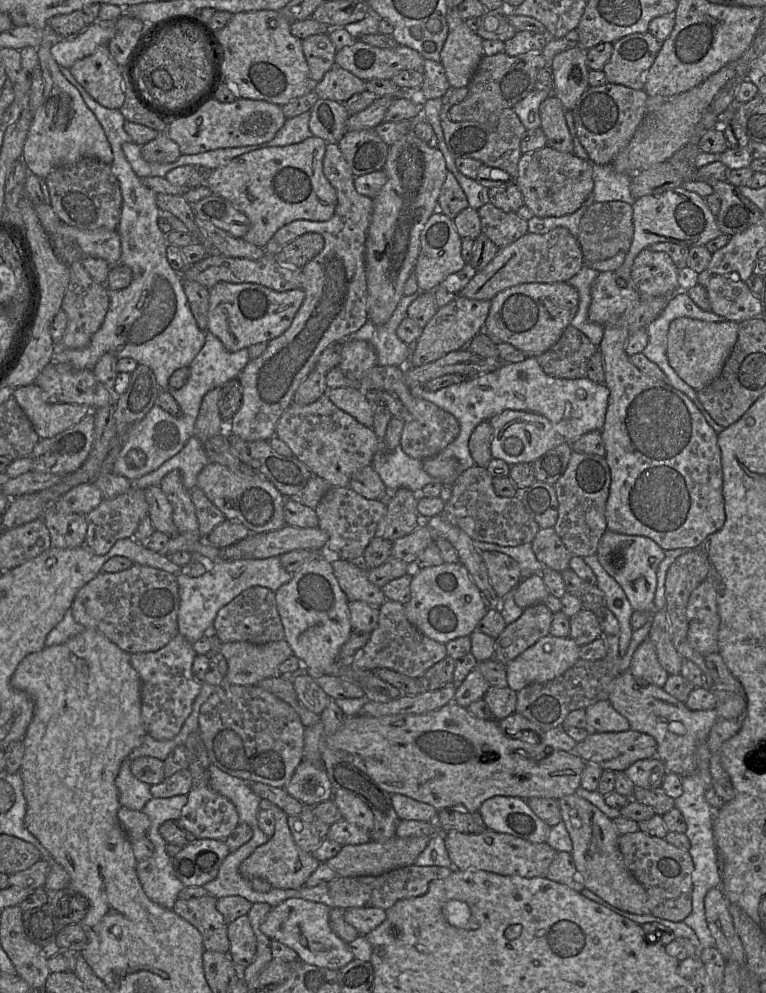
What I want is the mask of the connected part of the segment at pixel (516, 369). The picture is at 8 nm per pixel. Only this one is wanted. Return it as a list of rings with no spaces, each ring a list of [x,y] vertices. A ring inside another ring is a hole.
[[[529,356],[521,362],[503,363],[497,369],[465,379],[461,383],[429,391],[422,385],[410,386],[414,396],[428,400],[455,416],[460,425],[458,436],[447,445],[438,457],[454,457],[462,471],[475,465],[469,450],[473,430],[483,421],[504,410],[523,410],[546,417],[569,443],[594,430],[601,431],[606,417],[609,389],[587,377],[578,379],[555,378],[546,374],[536,357]]]

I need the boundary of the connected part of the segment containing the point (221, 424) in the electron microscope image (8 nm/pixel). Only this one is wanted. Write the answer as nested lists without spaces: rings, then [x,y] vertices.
[[[221,388],[208,391],[202,399],[195,423],[195,436],[201,442],[226,431],[226,421],[219,412]]]

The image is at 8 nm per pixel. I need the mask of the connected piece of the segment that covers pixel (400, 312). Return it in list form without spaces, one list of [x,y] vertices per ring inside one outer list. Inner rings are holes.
[[[419,288],[408,296],[403,296],[393,312],[389,321],[376,325],[367,322],[347,339],[365,340],[371,343],[377,354],[378,366],[398,366],[404,368],[410,363],[411,351],[407,343],[397,336],[397,328],[401,321],[407,317],[409,305],[422,293]]]

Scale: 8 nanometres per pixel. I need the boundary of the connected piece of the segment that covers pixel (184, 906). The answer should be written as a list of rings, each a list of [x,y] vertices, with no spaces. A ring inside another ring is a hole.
[[[210,894],[188,900],[177,899],[172,910],[199,931],[204,949],[228,954],[228,923],[216,908],[217,899]]]

